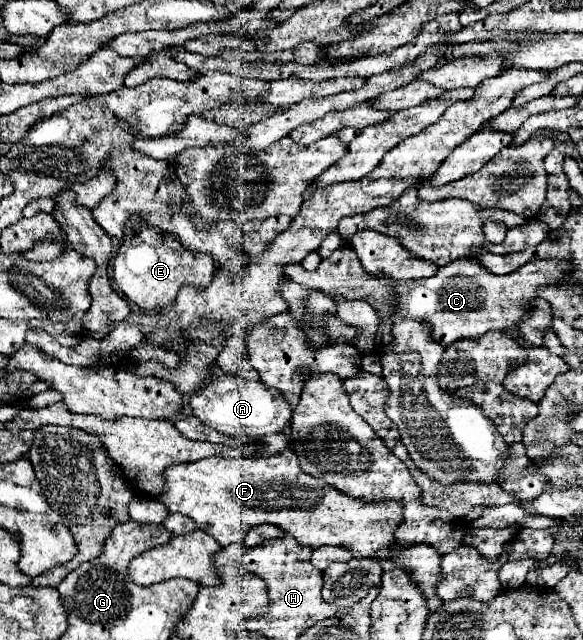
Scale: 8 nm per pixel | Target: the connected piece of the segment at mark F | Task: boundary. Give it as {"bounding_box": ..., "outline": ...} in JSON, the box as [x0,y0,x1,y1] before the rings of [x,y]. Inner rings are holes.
{"bounding_box":[159,449,445,613],"outline":[[[285,449],[271,457],[209,457],[195,463],[173,465],[165,471],[165,493],[159,497],[169,513],[181,513],[191,517],[199,527],[209,533],[221,547],[231,543],[243,543],[249,527],[271,523],[283,531],[289,531],[299,543],[311,549],[323,545],[345,547],[353,557],[373,557],[377,551],[389,551],[391,561],[403,567],[415,587],[425,593],[429,611],[435,613],[445,601],[437,595],[441,581],[441,555],[433,547],[423,543],[415,547],[397,547],[395,527],[401,523],[401,503],[359,503],[335,487],[327,487],[323,479],[307,475],[299,467],[299,457],[293,449]],[[369,515],[379,517],[371,521]]]}

